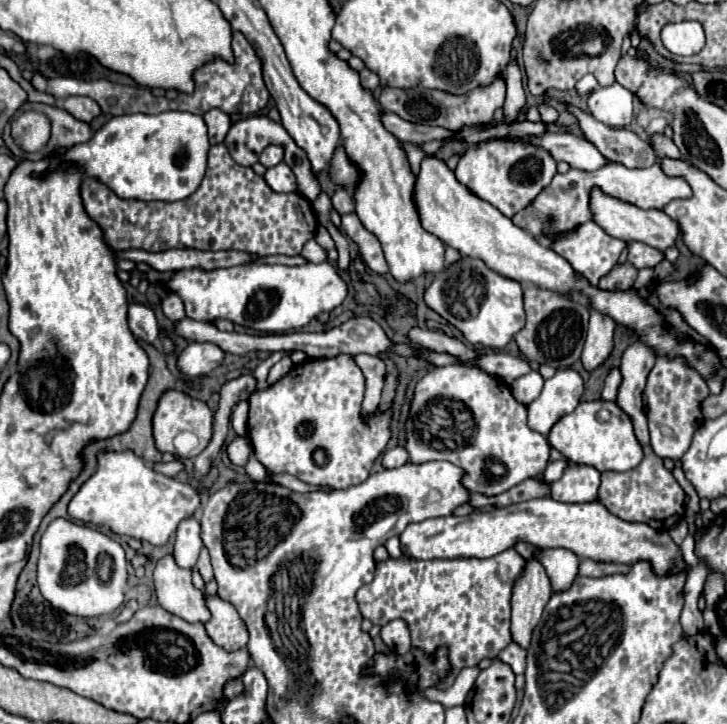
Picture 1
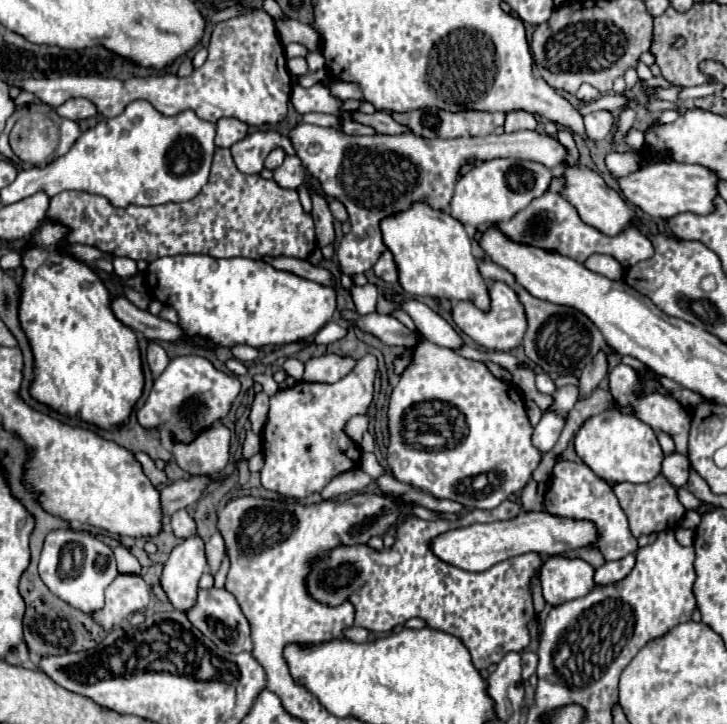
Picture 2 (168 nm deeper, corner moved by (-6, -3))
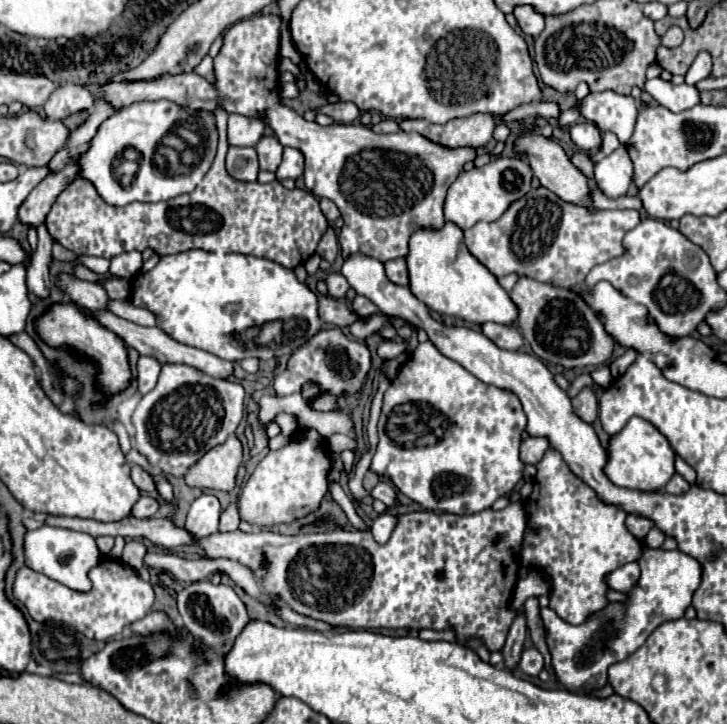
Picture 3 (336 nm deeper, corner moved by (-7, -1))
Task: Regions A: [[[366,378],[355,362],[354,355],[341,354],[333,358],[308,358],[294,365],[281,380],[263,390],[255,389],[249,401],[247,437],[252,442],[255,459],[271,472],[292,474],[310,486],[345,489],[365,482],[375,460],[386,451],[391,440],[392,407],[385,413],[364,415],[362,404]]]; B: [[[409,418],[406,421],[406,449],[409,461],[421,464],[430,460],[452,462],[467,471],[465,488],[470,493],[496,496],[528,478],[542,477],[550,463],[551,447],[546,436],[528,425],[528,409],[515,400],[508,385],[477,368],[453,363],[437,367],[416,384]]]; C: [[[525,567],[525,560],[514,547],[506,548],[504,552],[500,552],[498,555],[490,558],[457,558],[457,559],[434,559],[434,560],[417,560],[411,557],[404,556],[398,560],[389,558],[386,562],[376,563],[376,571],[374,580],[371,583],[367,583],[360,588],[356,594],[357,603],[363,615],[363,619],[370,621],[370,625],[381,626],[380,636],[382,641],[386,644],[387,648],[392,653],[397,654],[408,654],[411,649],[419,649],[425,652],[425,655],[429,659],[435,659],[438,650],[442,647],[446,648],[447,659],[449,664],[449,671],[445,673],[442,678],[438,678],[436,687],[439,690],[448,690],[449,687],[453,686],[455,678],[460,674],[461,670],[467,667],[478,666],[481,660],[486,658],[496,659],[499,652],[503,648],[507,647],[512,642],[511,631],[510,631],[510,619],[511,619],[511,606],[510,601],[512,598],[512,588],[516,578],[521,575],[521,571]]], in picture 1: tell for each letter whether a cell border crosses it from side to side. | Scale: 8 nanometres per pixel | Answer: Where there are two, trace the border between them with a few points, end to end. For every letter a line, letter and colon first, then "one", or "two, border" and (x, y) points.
A: one
B: one
C: two, border (381, 627), (392, 619), (400, 618), (408, 627), (412, 648)

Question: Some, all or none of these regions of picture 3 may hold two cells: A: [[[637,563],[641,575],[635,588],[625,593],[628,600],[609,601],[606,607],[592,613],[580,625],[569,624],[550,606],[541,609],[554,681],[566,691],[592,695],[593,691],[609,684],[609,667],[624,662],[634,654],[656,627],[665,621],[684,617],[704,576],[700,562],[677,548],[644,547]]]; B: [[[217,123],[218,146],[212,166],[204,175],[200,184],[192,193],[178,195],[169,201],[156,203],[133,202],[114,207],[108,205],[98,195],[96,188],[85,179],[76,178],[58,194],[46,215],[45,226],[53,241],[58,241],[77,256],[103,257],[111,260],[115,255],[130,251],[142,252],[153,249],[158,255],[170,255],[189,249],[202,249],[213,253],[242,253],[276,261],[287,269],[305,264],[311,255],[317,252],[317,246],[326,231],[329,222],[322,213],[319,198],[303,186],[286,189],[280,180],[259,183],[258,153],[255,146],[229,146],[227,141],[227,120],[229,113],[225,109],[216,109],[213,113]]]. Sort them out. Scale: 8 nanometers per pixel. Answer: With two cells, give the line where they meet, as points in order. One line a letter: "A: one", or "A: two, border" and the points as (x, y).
A: one
B: two, border (229, 146), (224, 154), (225, 168), (236, 179), (256, 180)

